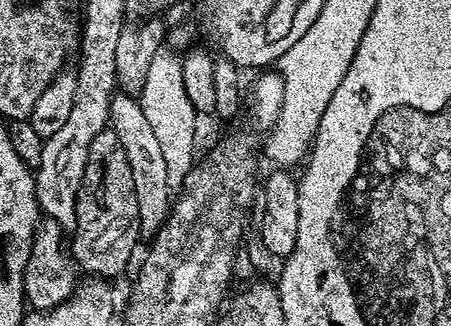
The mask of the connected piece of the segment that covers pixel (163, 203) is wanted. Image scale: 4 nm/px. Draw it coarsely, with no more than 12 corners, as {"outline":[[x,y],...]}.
{"outline":[[111,97],[109,124],[133,172],[139,232],[168,225],[173,187],[142,103]]}

